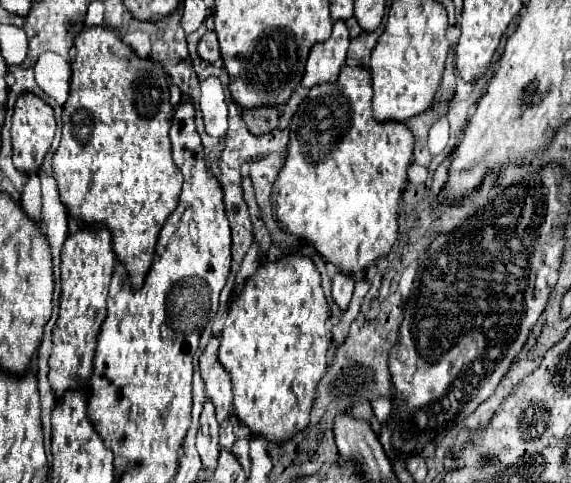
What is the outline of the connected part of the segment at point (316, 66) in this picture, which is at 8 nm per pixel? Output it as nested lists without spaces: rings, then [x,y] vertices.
[[[339,19],[333,23],[331,37],[311,47],[301,85],[311,89],[313,85],[335,81],[339,75],[339,69],[345,63],[347,47],[349,47],[349,31],[345,27],[345,21]]]

